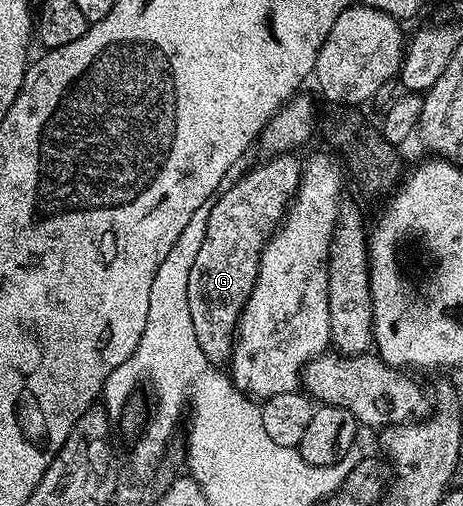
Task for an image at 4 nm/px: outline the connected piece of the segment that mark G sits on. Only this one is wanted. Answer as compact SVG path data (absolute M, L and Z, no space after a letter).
M291 152L281 153L268 159L265 165L250 170L241 181L234 182L232 186L229 184L211 202L207 210L206 239L202 239L202 247L198 251L198 256L194 258L186 295L190 298L190 320L194 323L194 335L198 338L198 347L202 347L206 359L217 367L223 366L223 361L225 364L231 358L232 344L236 342L236 324L240 321L240 313L244 309L250 291L256 285L260 252L273 233L280 228L280 222L283 221L288 206L295 198L301 176L301 158L296 158Z

